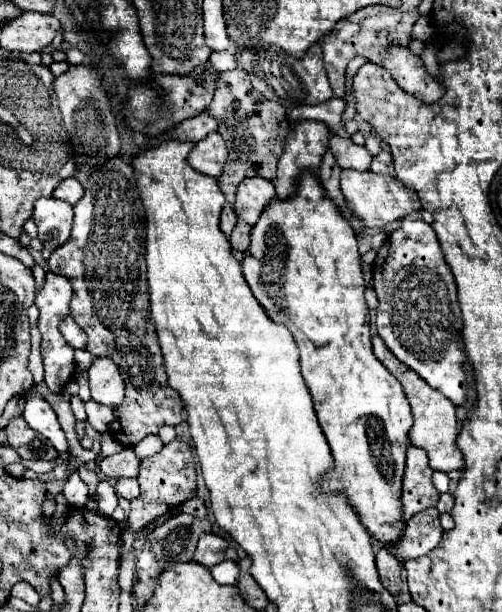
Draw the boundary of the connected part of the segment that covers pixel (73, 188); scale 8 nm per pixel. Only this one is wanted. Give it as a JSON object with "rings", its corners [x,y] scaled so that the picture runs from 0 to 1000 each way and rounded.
{"rings":[[[133,291],[133,294],[125,294],[122,304],[106,314],[106,320],[110,320],[114,327],[129,327],[129,330],[137,330],[141,337],[149,337],[149,333],[165,324],[165,307],[161,307],[161,301],[157,301],[153,291]]]}

